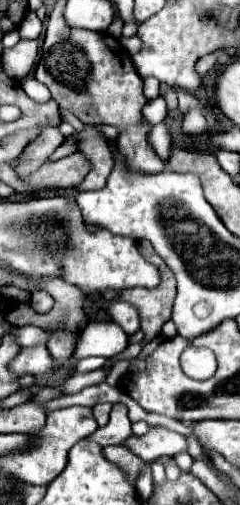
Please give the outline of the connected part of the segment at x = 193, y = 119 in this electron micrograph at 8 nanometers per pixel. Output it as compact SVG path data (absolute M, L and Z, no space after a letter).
M190 111L184 121L182 121L182 133L188 135L188 137L200 137L200 135L206 135L208 133L208 127L206 127L206 119L200 111Z

